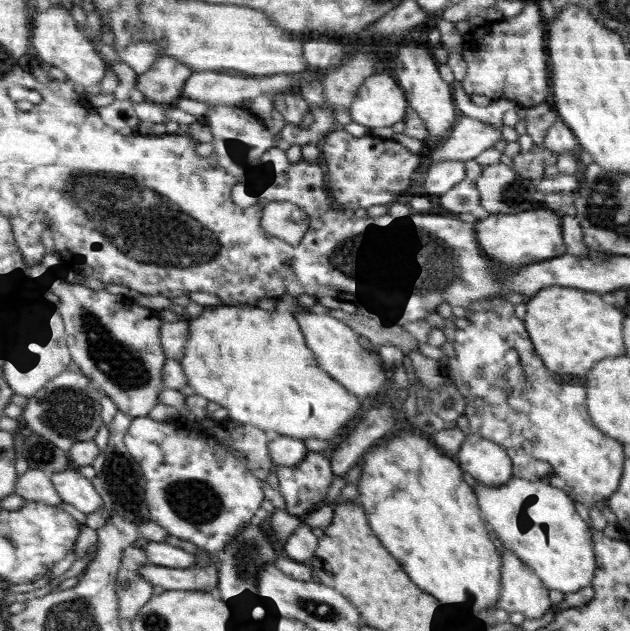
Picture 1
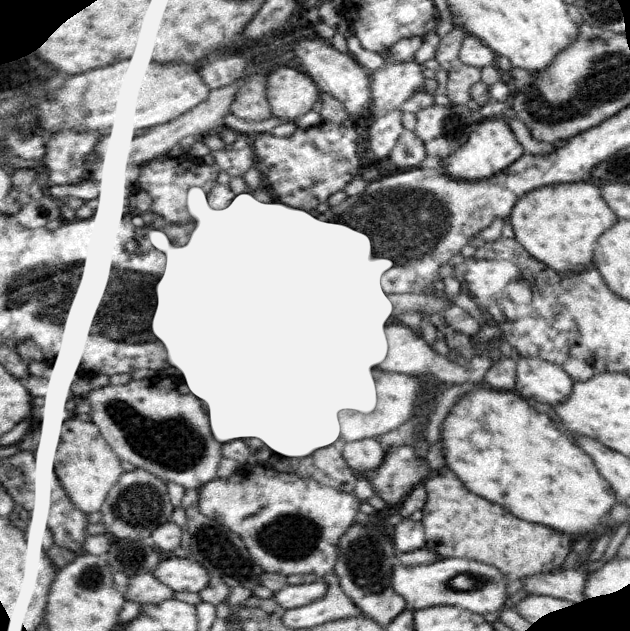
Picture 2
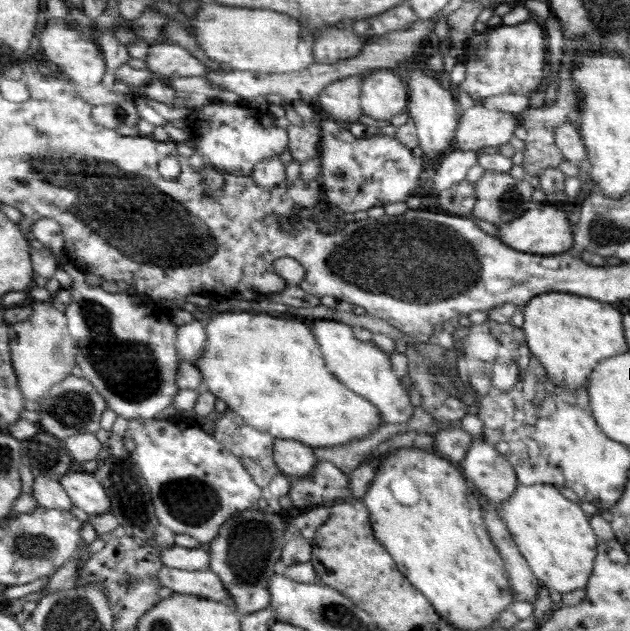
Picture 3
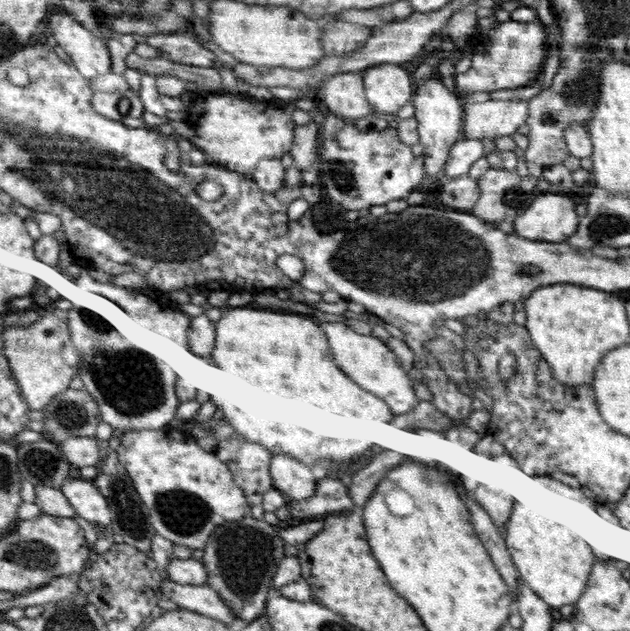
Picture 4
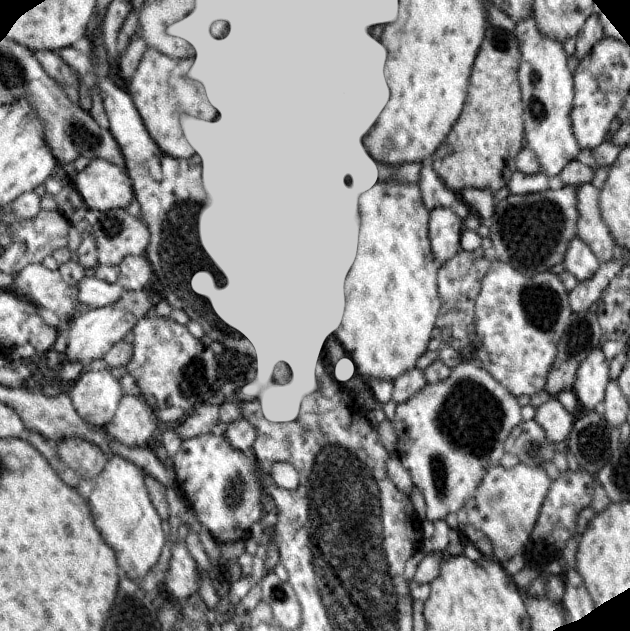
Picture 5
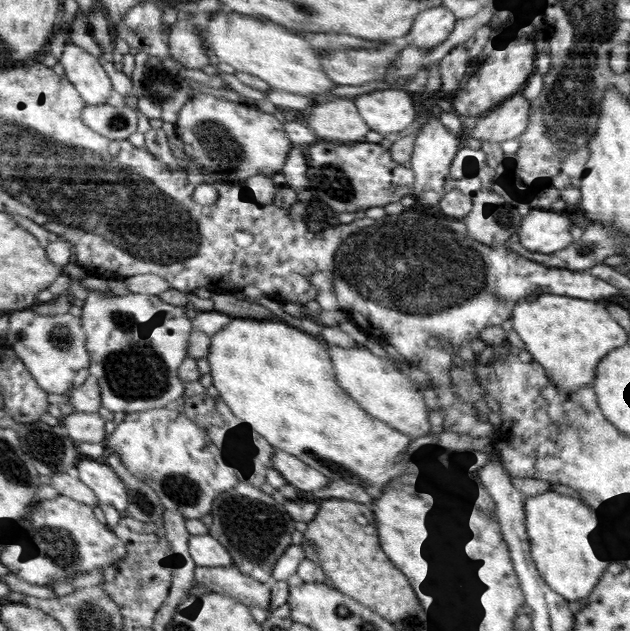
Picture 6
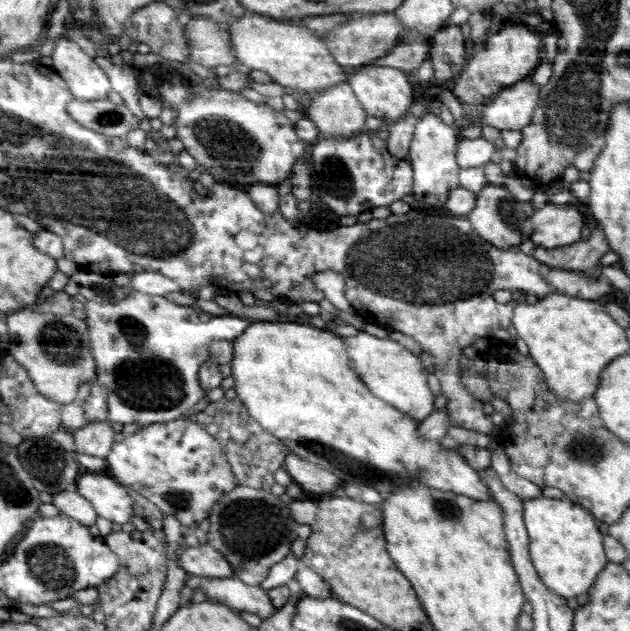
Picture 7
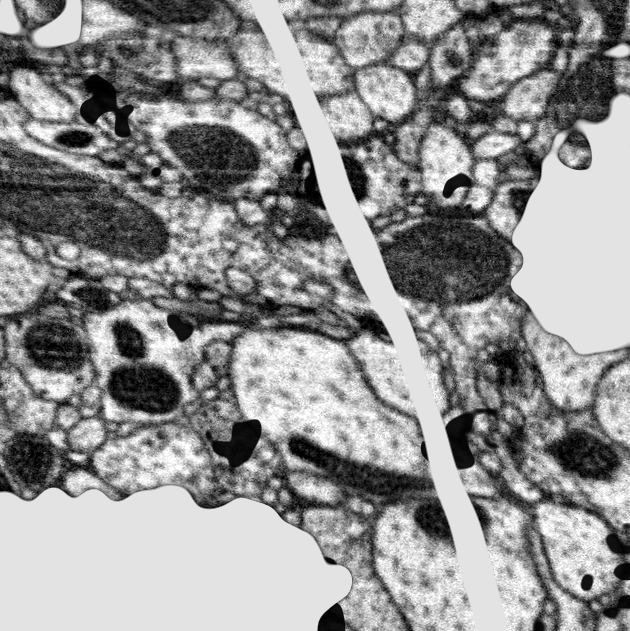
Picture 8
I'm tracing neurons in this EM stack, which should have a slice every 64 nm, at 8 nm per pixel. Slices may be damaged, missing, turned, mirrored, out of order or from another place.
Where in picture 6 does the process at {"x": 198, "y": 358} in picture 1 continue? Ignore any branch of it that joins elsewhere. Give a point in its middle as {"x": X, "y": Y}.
{"x": 275, "y": 382}

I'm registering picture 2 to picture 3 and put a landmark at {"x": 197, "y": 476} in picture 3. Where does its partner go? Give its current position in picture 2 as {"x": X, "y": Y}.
{"x": 284, "y": 513}

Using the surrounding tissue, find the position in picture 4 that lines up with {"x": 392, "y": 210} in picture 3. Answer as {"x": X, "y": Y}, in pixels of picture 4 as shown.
{"x": 393, "y": 208}

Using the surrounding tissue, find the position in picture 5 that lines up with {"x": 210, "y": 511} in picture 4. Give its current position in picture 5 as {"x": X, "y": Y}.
{"x": 520, "y": 283}

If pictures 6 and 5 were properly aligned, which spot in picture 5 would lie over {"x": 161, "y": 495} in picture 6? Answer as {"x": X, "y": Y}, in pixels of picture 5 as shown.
{"x": 561, "y": 321}

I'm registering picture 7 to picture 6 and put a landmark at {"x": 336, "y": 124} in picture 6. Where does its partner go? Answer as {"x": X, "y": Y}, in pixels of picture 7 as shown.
{"x": 338, "y": 112}

